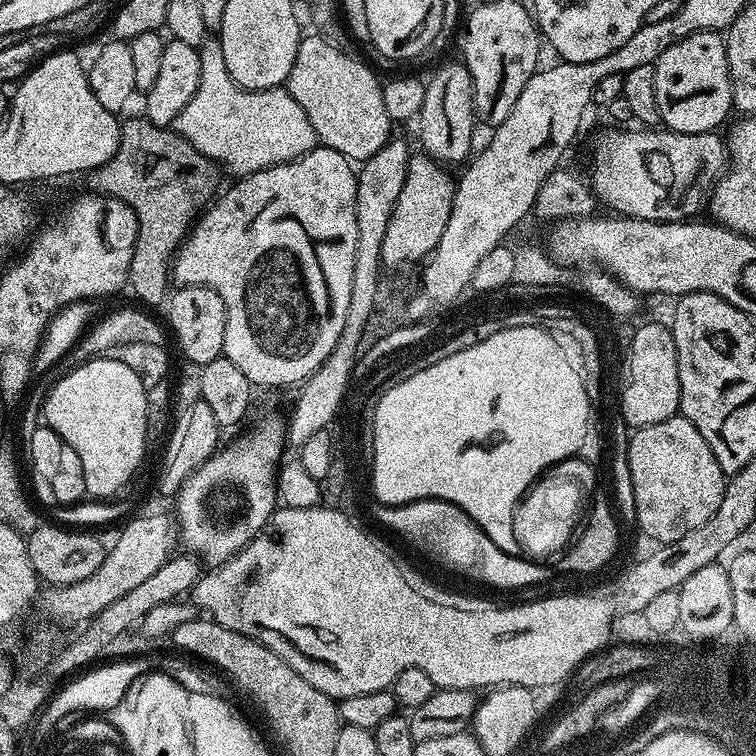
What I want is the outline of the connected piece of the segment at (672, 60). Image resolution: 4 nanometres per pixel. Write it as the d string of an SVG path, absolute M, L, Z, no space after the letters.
M695 32L682 42L674 42L666 54L656 60L656 93L658 110L663 127L670 132L698 134L719 129L720 123L733 111L732 83L728 73L728 55L724 45L725 37L720 32Z

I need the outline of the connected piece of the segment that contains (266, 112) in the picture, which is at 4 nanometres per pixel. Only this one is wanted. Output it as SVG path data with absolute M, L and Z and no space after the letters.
M219 39L205 40L199 50L202 74L198 90L194 90L194 98L186 102L174 125L174 131L188 140L194 150L215 161L232 178L239 178L297 160L317 147L314 126L310 126L306 110L294 102L287 87L244 89L230 76Z

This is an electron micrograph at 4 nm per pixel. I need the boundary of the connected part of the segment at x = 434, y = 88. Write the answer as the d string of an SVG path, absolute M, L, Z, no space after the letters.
M462 63L444 64L432 80L427 81L426 102L418 117L420 140L424 143L423 151L439 164L453 166L463 165L473 155L472 131L478 128L476 107L474 106L474 82L470 70Z

